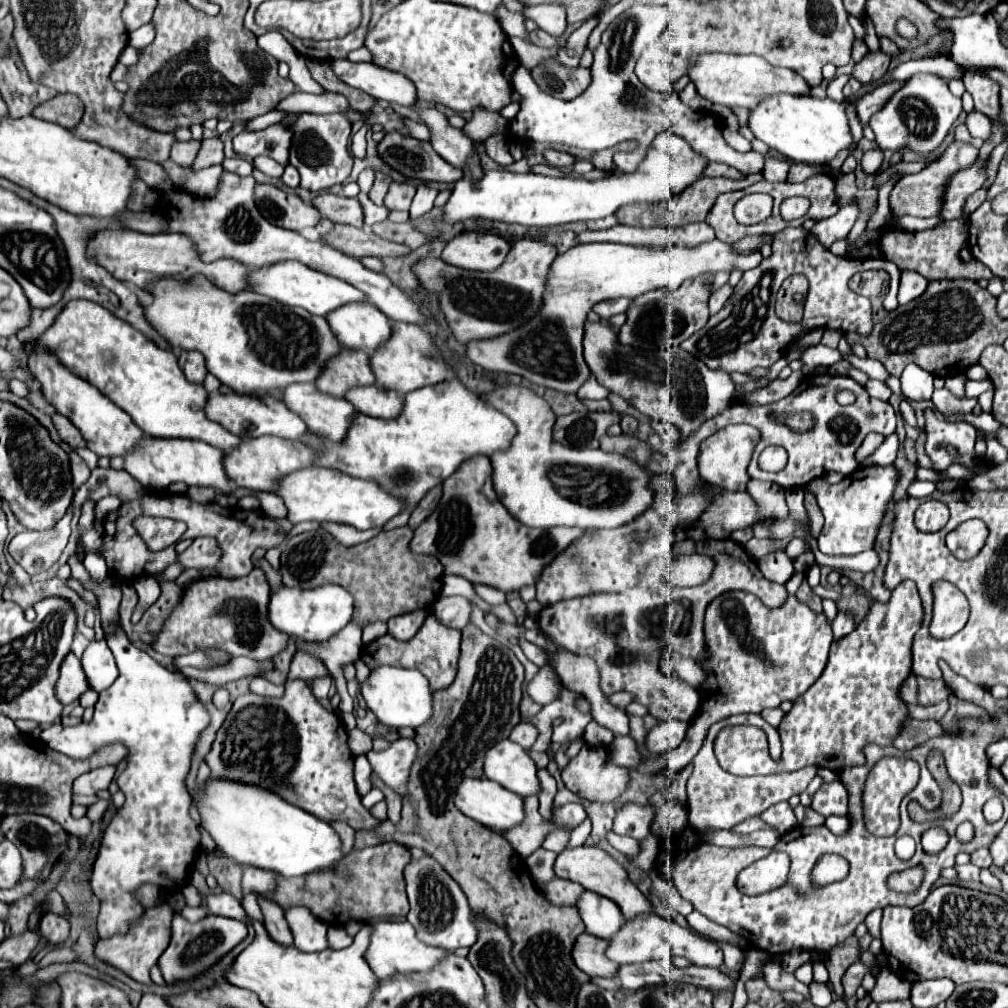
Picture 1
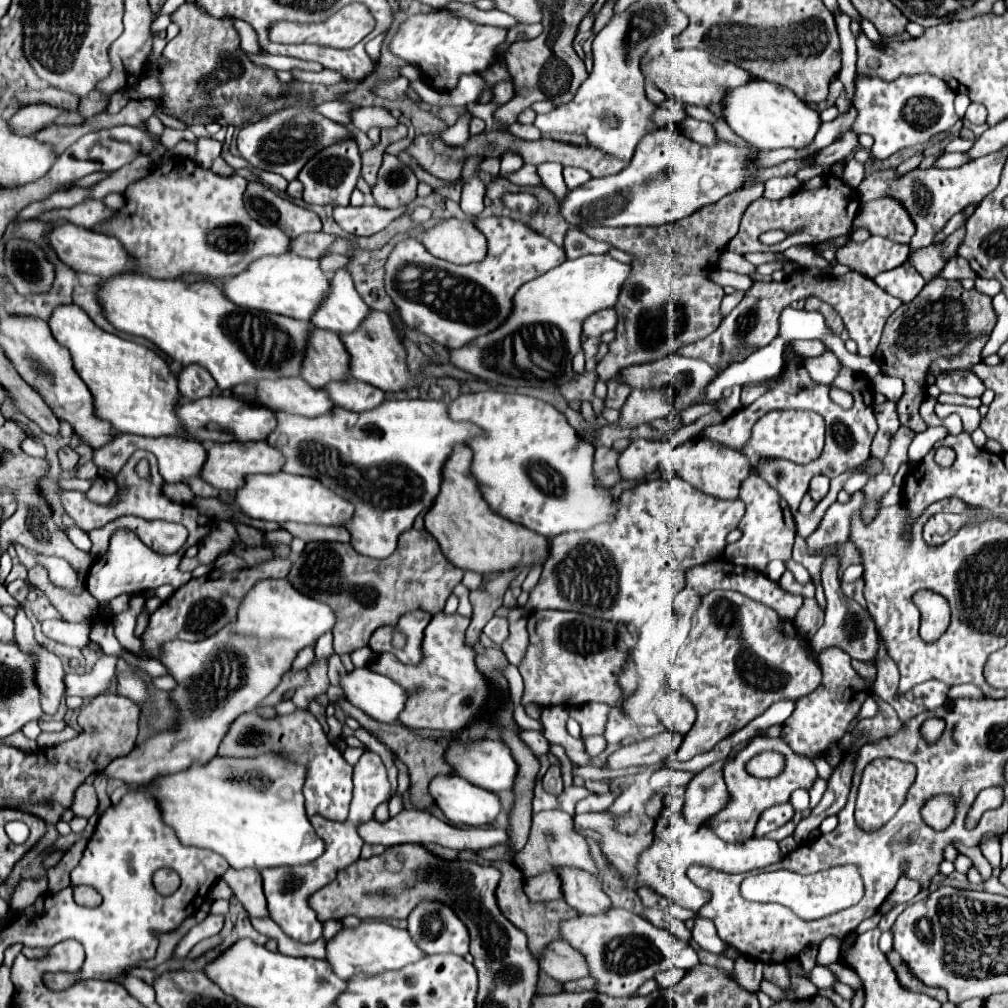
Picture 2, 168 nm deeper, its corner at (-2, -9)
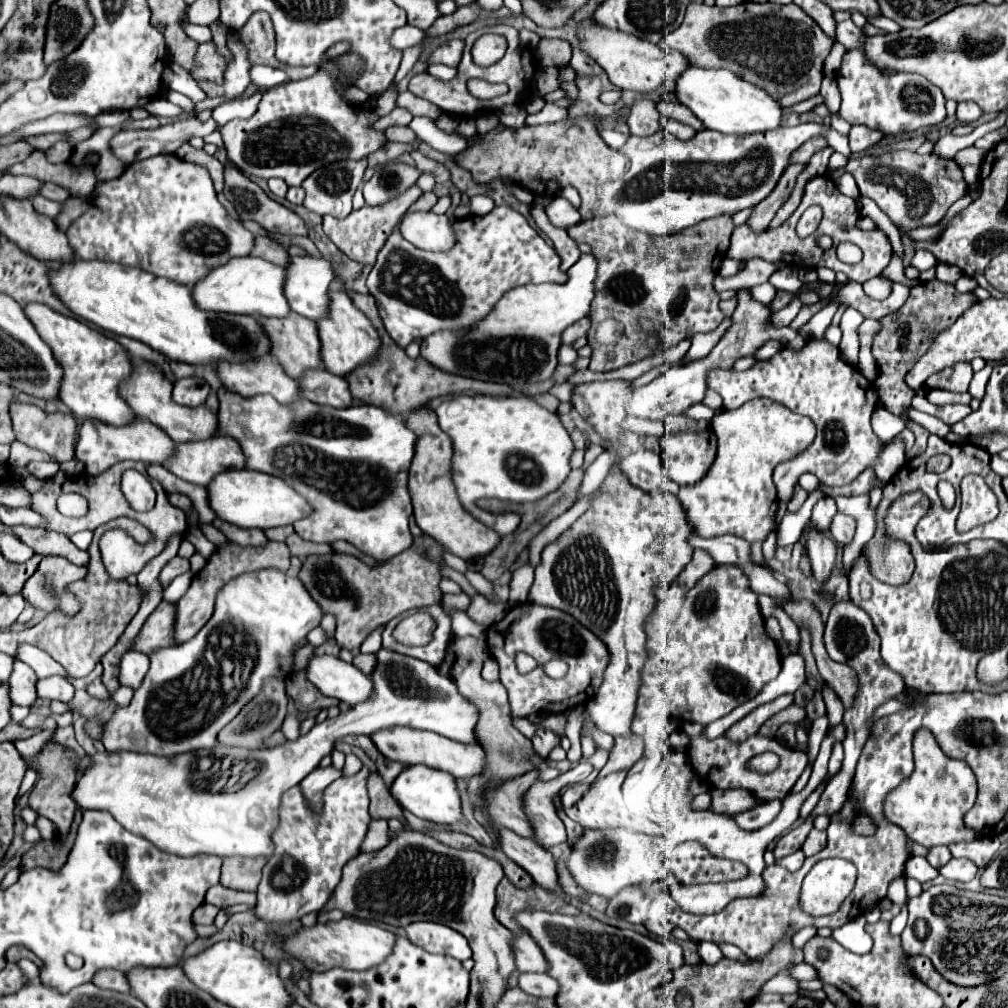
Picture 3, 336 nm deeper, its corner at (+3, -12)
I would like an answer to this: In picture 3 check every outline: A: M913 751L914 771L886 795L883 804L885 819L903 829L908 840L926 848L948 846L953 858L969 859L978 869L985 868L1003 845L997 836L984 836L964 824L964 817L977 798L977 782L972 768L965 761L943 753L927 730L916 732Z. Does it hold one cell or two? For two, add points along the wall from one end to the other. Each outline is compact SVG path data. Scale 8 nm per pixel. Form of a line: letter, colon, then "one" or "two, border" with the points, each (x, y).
A: two, border (984, 836), (976, 840), (951, 843), (948, 846)

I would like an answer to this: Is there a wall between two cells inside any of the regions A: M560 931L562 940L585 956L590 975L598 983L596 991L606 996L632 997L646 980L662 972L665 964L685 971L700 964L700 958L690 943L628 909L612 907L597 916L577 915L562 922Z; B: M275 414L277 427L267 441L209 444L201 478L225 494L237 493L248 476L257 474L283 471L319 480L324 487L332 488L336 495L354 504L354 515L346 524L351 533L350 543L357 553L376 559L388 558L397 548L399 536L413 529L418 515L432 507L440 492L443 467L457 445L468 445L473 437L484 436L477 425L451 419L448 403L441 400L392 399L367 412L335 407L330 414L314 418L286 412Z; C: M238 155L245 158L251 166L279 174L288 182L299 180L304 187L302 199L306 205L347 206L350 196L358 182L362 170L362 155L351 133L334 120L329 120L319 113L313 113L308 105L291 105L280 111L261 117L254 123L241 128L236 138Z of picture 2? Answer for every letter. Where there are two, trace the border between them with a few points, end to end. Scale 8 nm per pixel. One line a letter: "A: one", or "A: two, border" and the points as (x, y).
A: one
B: two, border (267, 441), (283, 456), (283, 470)
C: two, border (352, 138), (344, 137), (320, 149), (304, 164), (296, 175), (296, 179)

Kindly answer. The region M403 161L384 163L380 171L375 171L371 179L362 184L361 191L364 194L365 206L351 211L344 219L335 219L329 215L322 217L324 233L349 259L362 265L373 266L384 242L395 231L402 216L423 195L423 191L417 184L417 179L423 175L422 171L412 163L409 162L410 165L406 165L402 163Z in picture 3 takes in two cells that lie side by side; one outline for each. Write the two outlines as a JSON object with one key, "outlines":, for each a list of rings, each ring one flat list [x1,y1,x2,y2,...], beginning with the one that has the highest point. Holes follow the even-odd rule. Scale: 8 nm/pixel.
{"outlines":[[[404,160,386,162,381,166,380,171,375,171,369,181,361,186,365,203,370,206,379,206,395,199,398,195,414,184,423,175,422,171,412,163,406,165]],[[418,184,408,187,404,194,398,195,395,199,379,206,365,205,358,210,351,211,344,219,335,219,332,216,323,216,322,229,327,237,342,251,349,259,357,261,362,265,373,266,376,263,377,255,384,246,384,242,388,236,395,231,396,225,405,212,410,209,413,203,423,195]]]}

